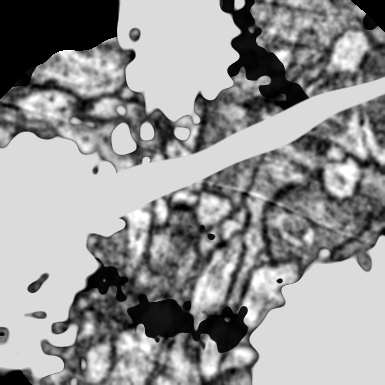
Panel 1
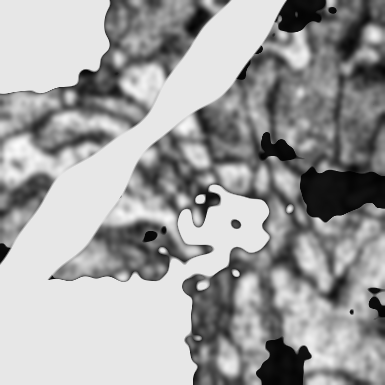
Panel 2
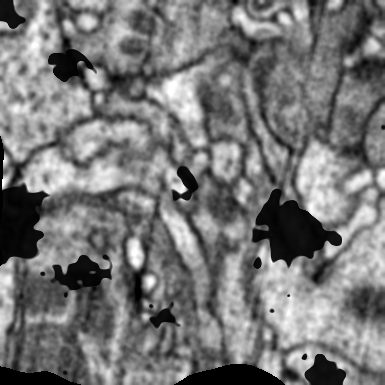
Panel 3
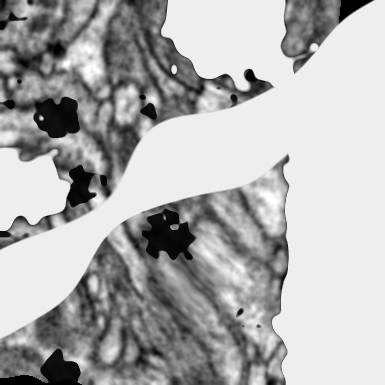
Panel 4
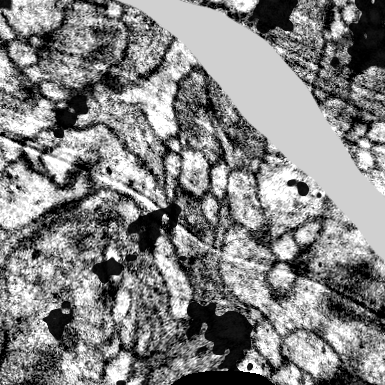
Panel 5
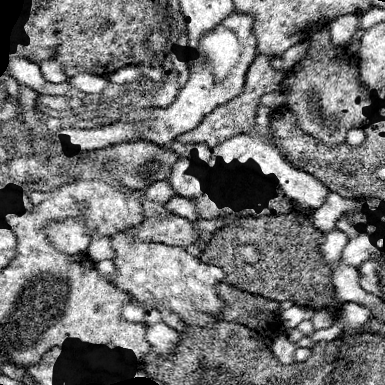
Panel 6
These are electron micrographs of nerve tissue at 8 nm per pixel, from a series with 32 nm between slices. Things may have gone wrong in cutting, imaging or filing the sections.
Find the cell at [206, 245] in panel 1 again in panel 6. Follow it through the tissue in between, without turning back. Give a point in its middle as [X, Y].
[159, 191]

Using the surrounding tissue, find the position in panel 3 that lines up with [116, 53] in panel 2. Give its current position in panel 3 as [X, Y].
[146, 62]

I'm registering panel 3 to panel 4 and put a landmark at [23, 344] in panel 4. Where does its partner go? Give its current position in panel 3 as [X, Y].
[62, 322]

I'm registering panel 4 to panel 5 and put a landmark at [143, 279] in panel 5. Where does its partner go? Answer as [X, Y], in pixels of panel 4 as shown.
[103, 258]

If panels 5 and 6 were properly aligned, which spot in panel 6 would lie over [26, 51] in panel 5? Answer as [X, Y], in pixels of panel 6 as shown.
[347, 34]

